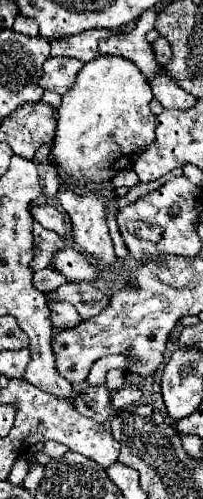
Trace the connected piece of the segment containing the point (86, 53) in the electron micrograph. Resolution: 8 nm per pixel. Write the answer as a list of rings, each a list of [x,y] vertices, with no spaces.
[[[86,30],[76,36],[66,36],[50,42],[50,56],[66,56],[76,58],[80,62],[90,62],[98,56],[98,40],[106,38],[106,34],[114,34],[110,30]]]

